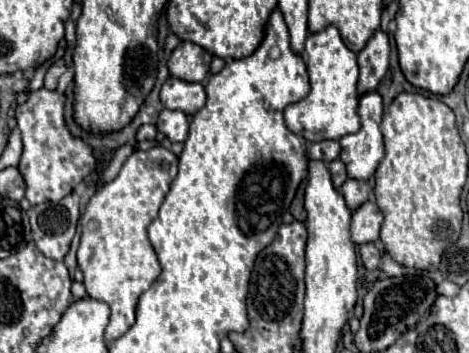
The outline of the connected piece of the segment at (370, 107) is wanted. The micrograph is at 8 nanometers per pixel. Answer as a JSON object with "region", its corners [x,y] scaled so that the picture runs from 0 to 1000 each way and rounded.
{"region":[[[785,261],[763,300],[768,368],[725,391],[725,453],[738,465],[742,504],[793,504],[806,459],[819,448],[819,402],[810,374],[814,278],[806,261]]]}

